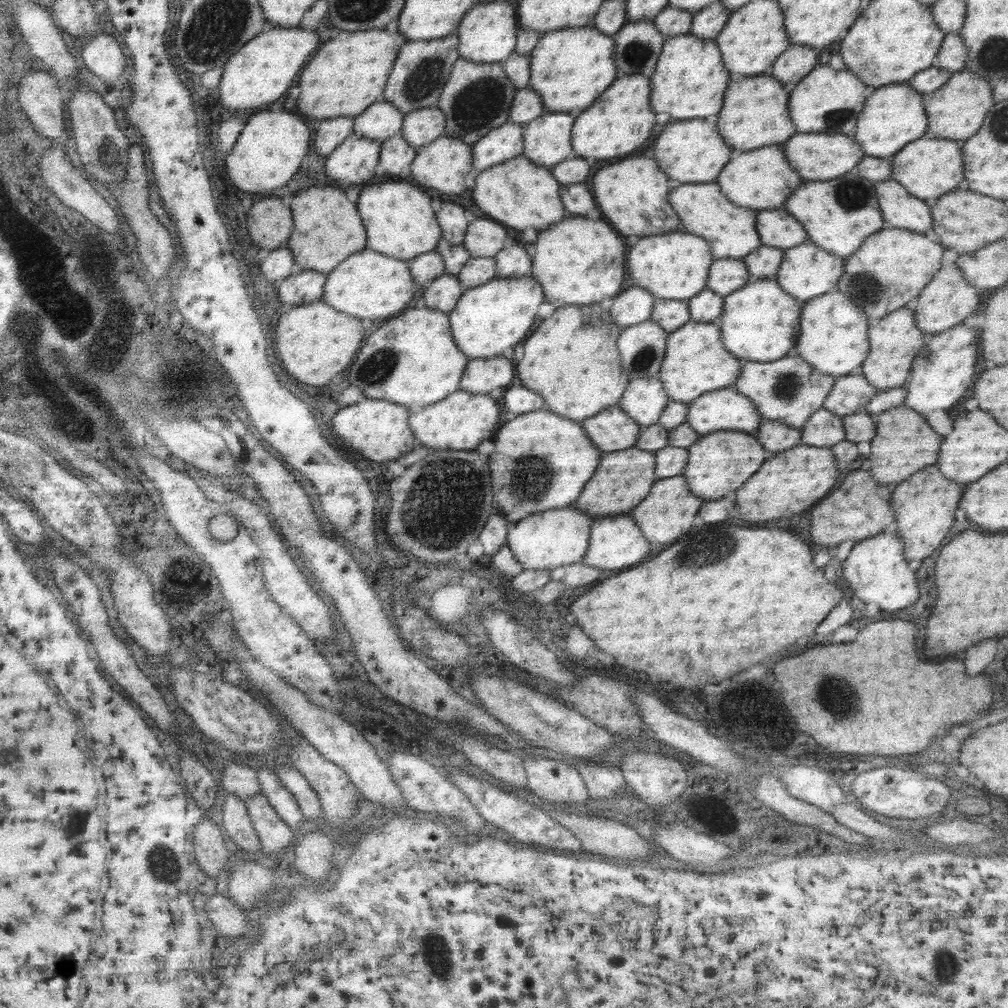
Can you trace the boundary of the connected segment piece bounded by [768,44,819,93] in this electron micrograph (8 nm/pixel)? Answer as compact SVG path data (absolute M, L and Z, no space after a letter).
M790 44L774 61L768 74L782 81L785 91L790 93L797 83L819 65L818 53L809 46Z

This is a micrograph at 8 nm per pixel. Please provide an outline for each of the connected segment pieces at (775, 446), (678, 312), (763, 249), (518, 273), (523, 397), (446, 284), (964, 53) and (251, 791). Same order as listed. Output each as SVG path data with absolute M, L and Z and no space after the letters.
M766 419L762 420L754 436L766 452L782 452L801 444L801 429Z
M658 298L649 320L660 325L667 333L671 333L691 320L690 313L687 301L665 301Z
M761 244L742 260L750 273L750 281L754 282L760 279L770 279L774 281L783 258L784 251L782 249Z
M509 242L496 256L497 276L500 278L520 278L529 276L532 257L525 247L517 242Z
M517 382L513 383L511 387L508 387L504 391L502 422L507 422L516 416L530 411L544 409L544 400L536 392L524 388L524 386L521 386Z
M442 275L434 279L424 289L423 296L426 306L432 310L449 314L463 295L457 275Z
M948 33L942 41L933 66L957 73L964 70L967 58L969 58L969 48L964 44L963 38L960 38L958 33Z
M226 764L220 774L220 782L219 786L225 793L233 794L244 802L261 792L256 771L249 765Z

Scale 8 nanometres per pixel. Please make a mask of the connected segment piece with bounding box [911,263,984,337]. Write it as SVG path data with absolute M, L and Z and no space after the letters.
M956 263L949 266L941 266L932 280L921 290L921 293L912 302L912 309L915 316L916 326L922 330L927 337L936 333L943 333L944 330L951 329L959 325L974 310L978 308L984 292L980 292L975 286L965 281L965 276L961 273Z

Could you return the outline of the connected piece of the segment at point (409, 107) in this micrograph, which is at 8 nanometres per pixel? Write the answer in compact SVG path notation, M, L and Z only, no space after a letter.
M456 32L431 41L407 41L398 51L393 69L378 101L391 102L404 114L413 110L436 107L442 89L450 76L454 63L459 59Z

